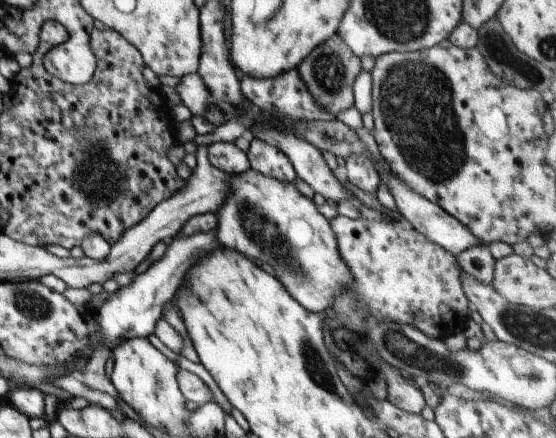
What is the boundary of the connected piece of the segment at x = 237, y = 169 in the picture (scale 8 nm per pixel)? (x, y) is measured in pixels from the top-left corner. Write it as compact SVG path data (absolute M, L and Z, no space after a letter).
M234 142L211 143L208 149L210 163L228 176L237 176L251 168L247 153Z

